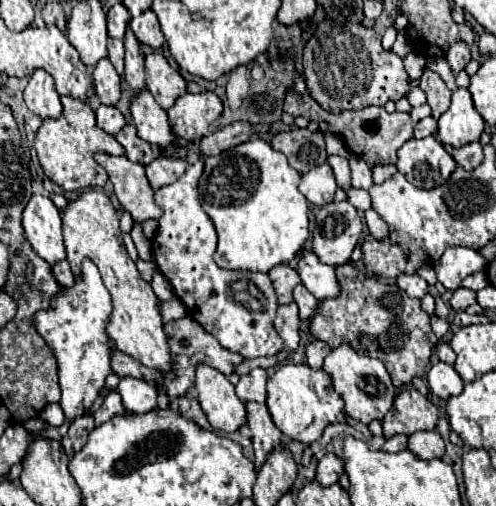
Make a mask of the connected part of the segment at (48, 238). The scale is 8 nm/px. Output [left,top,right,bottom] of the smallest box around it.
[22,194,66,266]

